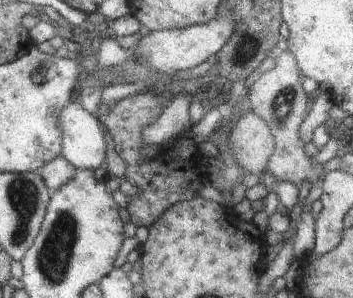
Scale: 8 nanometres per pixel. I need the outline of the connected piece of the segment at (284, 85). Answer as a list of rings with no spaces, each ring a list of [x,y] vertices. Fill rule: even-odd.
[[[290,50],[279,52],[277,62],[279,62],[277,68],[263,74],[250,88],[251,107],[249,112],[261,116],[269,124],[269,128],[275,136],[276,150],[269,161],[268,171],[277,179],[292,182],[297,186],[304,185],[305,182],[314,184],[318,180],[324,181],[326,174],[323,170],[322,160],[317,156],[307,156],[303,150],[305,143],[299,138],[301,124],[305,122],[311,103],[307,93],[303,90],[302,70],[299,62]]]

